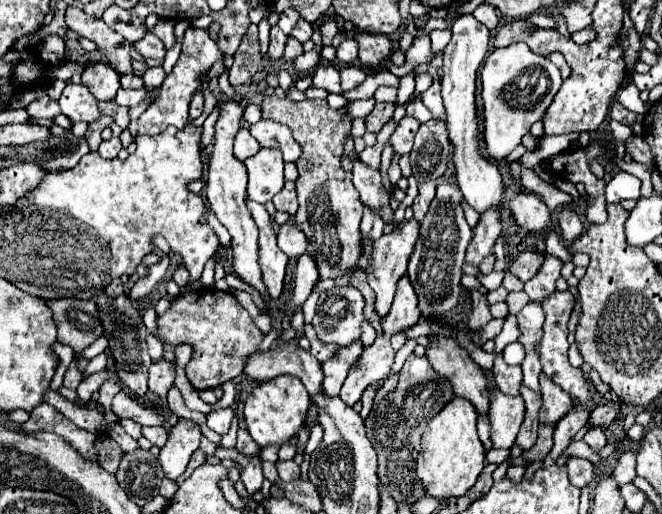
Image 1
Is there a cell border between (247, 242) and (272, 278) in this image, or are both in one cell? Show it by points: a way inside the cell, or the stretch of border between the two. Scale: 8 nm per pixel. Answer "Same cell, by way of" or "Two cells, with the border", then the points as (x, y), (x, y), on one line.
Two cells, with the border (248, 197), (246, 197), (247, 208), (255, 224), (258, 226), (258, 263), (262, 272), (262, 281), (268, 295), (272, 299)

